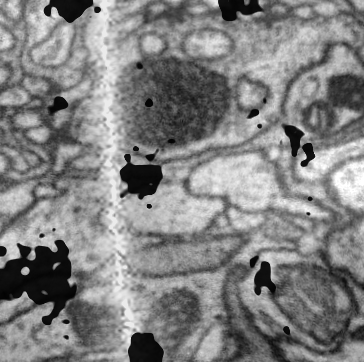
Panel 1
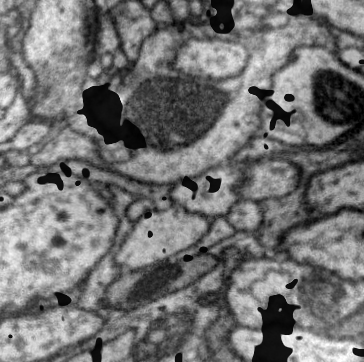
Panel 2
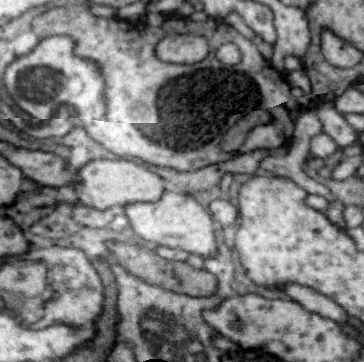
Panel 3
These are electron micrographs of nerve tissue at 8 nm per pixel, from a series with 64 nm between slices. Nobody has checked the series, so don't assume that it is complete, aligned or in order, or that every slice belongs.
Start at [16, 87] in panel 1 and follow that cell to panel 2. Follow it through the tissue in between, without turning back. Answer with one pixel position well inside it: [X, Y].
[2, 90]

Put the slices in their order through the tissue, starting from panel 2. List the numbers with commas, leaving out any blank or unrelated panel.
2, 3, 1

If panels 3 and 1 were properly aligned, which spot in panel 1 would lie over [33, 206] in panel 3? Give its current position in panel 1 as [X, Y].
[307, 207]

